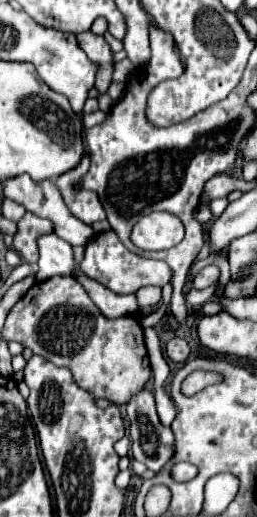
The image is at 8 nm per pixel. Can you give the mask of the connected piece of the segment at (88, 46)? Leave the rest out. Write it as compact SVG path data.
M85 31L85 33L79 33L77 35L77 41L79 41L79 47L87 53L87 57L99 65L99 71L97 71L97 83L95 87L99 89L99 93L105 93L109 83L111 83L111 75L113 75L113 51L111 47L107 45L107 41L101 37L101 35L95 35L91 31Z

